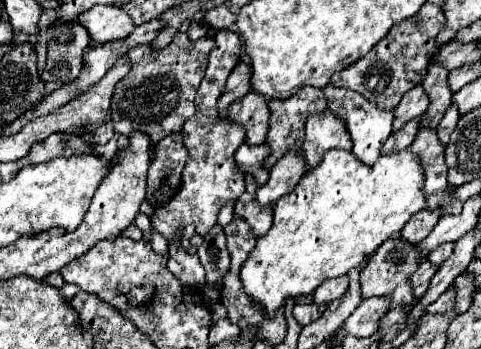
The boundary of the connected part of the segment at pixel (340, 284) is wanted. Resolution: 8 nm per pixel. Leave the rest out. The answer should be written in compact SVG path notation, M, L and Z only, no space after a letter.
M348 275L328 279L314 291L314 303L318 303L318 305L330 303L330 301L342 297L346 293L346 289L348 289Z

